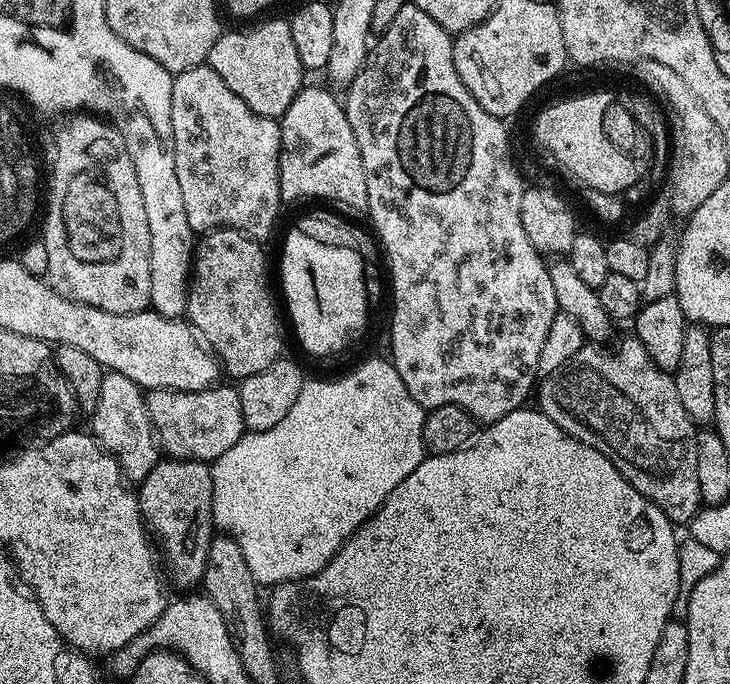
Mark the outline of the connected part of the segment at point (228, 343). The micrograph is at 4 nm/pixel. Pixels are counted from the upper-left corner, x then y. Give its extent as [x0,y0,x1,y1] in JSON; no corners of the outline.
[188,228,286,378]

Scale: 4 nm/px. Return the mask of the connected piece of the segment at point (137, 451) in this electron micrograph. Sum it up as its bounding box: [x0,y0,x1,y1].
[91,372,153,482]

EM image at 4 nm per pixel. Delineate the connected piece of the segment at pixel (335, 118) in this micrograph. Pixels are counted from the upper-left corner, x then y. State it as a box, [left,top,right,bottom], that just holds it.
[279,87,368,209]

